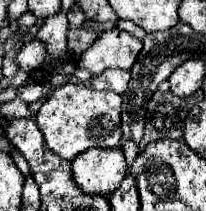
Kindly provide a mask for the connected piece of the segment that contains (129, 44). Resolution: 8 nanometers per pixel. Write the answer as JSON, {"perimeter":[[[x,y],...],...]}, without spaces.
{"perimeter":[[[113,28],[101,32],[97,40],[75,60],[77,68],[85,68],[91,74],[101,74],[105,68],[121,68],[129,70],[135,62],[133,54],[141,52],[141,40],[127,34],[125,30]]]}

